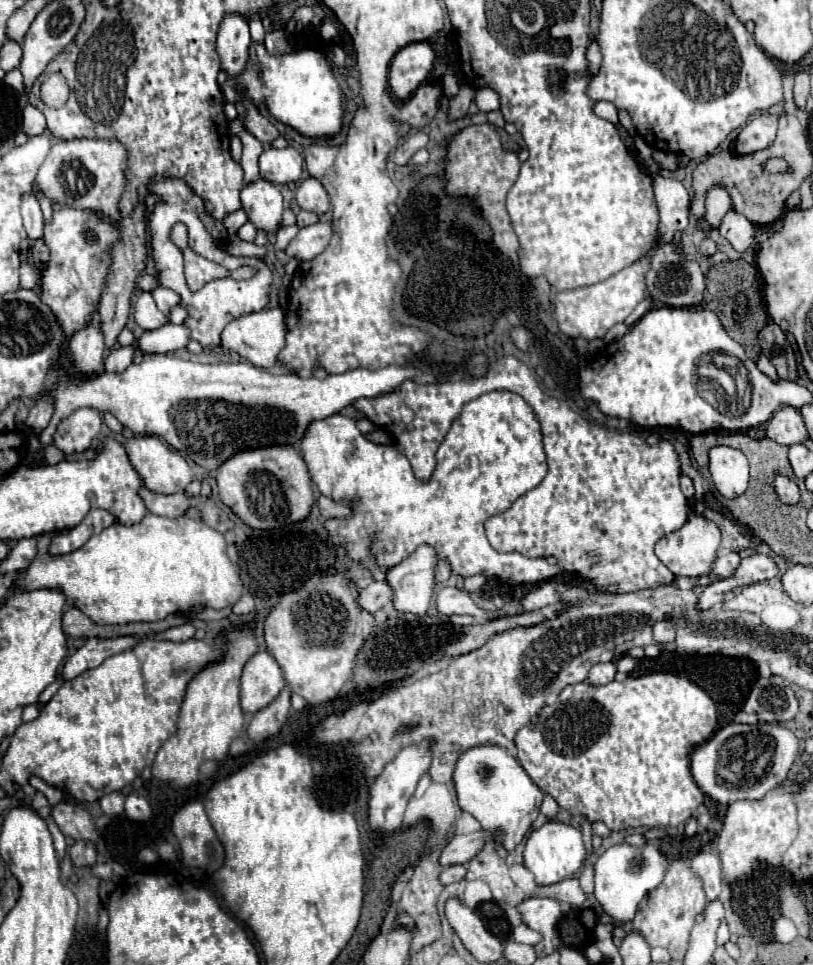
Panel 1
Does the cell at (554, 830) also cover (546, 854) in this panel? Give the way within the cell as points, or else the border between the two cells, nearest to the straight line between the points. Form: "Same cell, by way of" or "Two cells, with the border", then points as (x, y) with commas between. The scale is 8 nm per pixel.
Same cell, by way of (544, 837)

